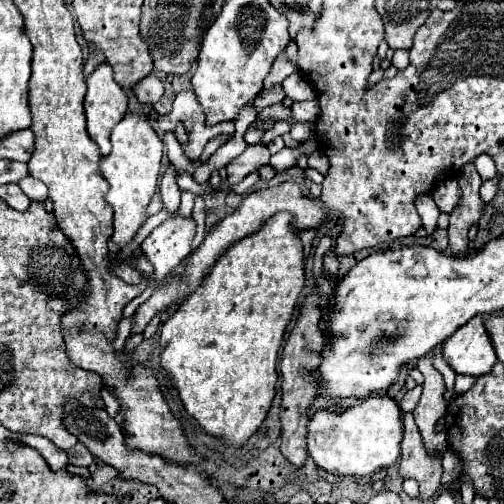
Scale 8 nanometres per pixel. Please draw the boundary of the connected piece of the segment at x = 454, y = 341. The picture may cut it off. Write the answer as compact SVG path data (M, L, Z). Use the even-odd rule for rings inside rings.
M480 315L472 317L442 343L442 357L458 375L480 377L490 373L498 359Z

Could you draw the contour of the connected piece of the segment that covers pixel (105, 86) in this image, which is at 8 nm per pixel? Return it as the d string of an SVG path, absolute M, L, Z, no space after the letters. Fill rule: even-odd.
M108 63L98 65L88 77L88 93L84 97L88 119L88 135L100 147L102 155L110 153L112 127L126 115L128 97L112 77Z

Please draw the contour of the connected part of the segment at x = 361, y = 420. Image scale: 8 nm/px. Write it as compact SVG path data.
M372 395L356 401L344 411L318 409L308 425L308 453L314 463L330 475L372 475L382 467L390 467L400 457L402 421L400 407L390 397Z

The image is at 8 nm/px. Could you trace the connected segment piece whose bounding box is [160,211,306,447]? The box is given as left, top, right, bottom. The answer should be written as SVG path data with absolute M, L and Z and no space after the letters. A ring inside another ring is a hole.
M276 213L274 217L270 217L260 231L244 237L242 241L236 241L234 245L230 245L222 257L218 257L218 261L210 267L210 271L204 275L200 287L196 287L186 301L180 305L180 309L164 323L162 327L162 335L160 335L160 347L162 347L162 367L170 373L174 387L180 393L180 399L186 407L186 411L214 437L220 437L224 441L228 441L230 445L238 447L242 443L246 443L256 429L260 427L260 423L266 419L268 409L272 405L272 399L276 395L276 381L278 381L278 373L276 373L276 359L278 359L278 349L282 345L282 337L286 333L286 327L296 311L298 305L298 297L302 293L302 289L306 287L306 277L304 277L304 253L302 253L302 243L298 237L298 229L292 227L292 215L290 213Z

